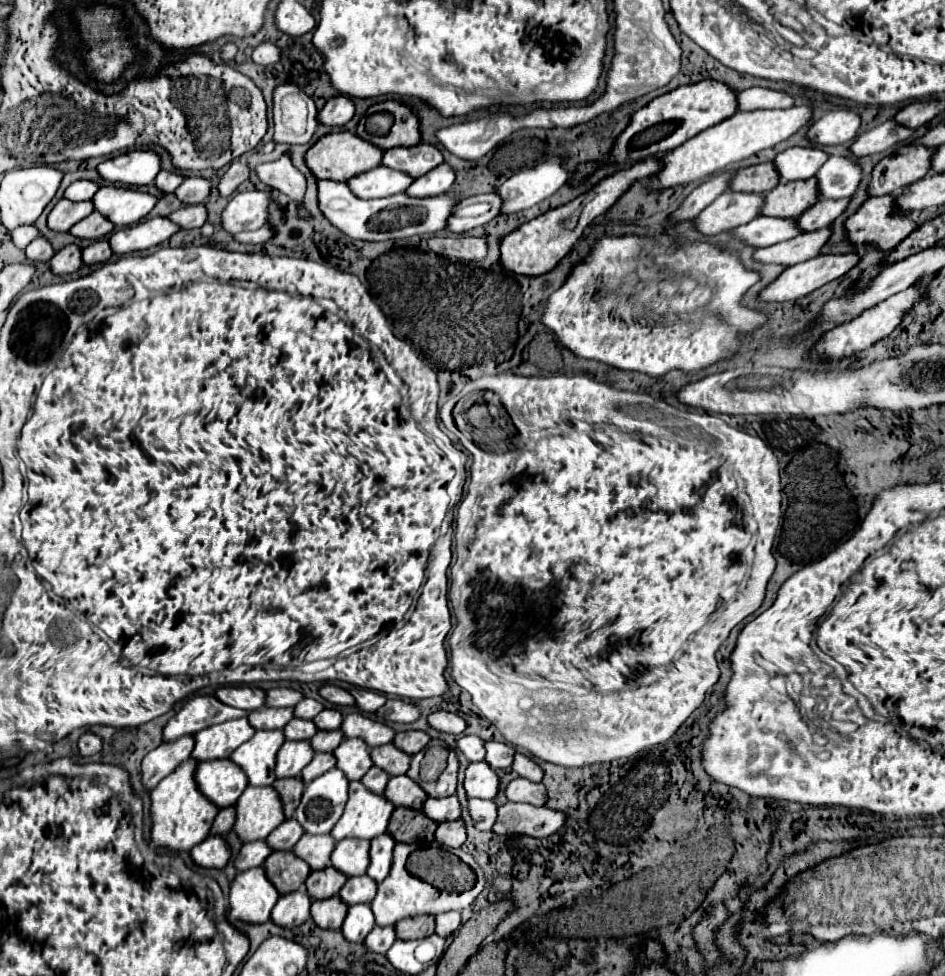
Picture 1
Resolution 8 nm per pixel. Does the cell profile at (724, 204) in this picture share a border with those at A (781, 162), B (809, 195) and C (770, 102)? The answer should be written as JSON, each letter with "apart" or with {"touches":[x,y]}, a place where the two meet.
{"A":"apart","B":{"touches":[761,206]},"C":"apart"}

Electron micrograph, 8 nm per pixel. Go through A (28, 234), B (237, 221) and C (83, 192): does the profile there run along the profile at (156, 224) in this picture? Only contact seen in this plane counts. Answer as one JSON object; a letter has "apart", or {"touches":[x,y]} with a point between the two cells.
{"A":"apart","B":"apart","C":"apart"}

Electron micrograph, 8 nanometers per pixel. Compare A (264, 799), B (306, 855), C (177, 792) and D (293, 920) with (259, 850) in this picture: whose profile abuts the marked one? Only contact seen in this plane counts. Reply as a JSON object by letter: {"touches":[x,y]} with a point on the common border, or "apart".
{"A":{"touches":[255,840]},"B":"apart","C":"apart","D":"apart"}

